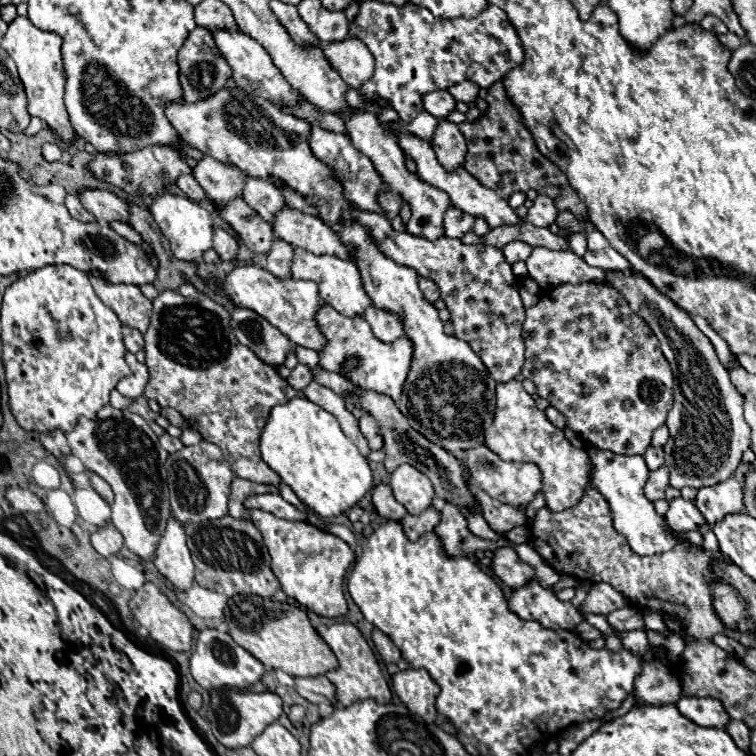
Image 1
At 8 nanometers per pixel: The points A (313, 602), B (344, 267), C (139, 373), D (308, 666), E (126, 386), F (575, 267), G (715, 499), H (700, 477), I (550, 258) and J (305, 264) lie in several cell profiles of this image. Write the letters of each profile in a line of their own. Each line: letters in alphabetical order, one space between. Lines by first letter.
A
B J
C E
D
F I
G
H

